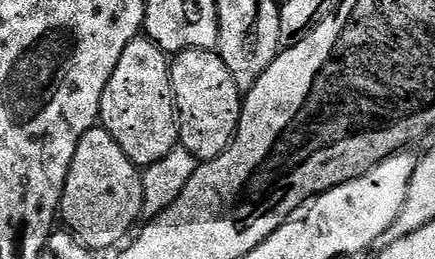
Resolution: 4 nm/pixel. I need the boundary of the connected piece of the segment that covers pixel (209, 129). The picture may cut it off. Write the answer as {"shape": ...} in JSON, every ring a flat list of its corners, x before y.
{"shape":[[189,48,177,53,170,66,170,81,174,87,174,107,178,110,178,139,180,146,198,162,216,159,224,154,234,140,242,117,244,94,236,86,228,66,218,57,217,51,208,48]]}

